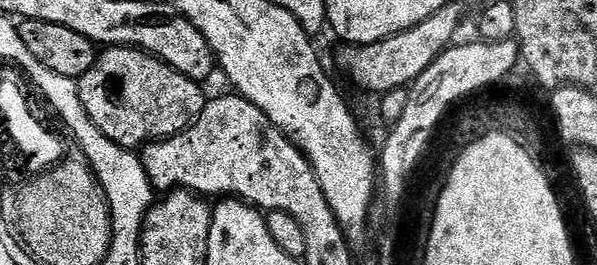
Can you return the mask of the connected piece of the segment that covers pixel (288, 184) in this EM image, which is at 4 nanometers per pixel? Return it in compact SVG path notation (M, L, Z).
M238 94L221 96L213 100L211 98L190 127L178 134L147 142L142 147L141 159L146 177L151 178L149 180L158 191L167 192L179 187L201 196L221 194L217 196L236 197L267 212L288 212L298 222L303 234L313 230L313 226L317 226L317 230L326 230L327 234L333 234L333 238L337 238L340 232L333 230L337 219L329 209L309 159L292 139L272 124L261 109Z

